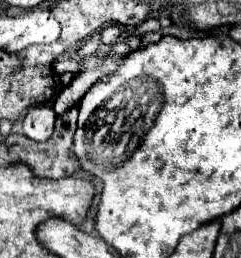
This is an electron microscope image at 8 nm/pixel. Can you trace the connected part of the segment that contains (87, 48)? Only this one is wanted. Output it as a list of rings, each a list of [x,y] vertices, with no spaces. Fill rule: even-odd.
[[[95,34],[91,38],[89,38],[87,41],[83,43],[81,48],[79,49],[77,53],[77,57],[79,59],[83,59],[87,56],[92,55],[98,48],[98,46],[101,44],[100,34]]]

